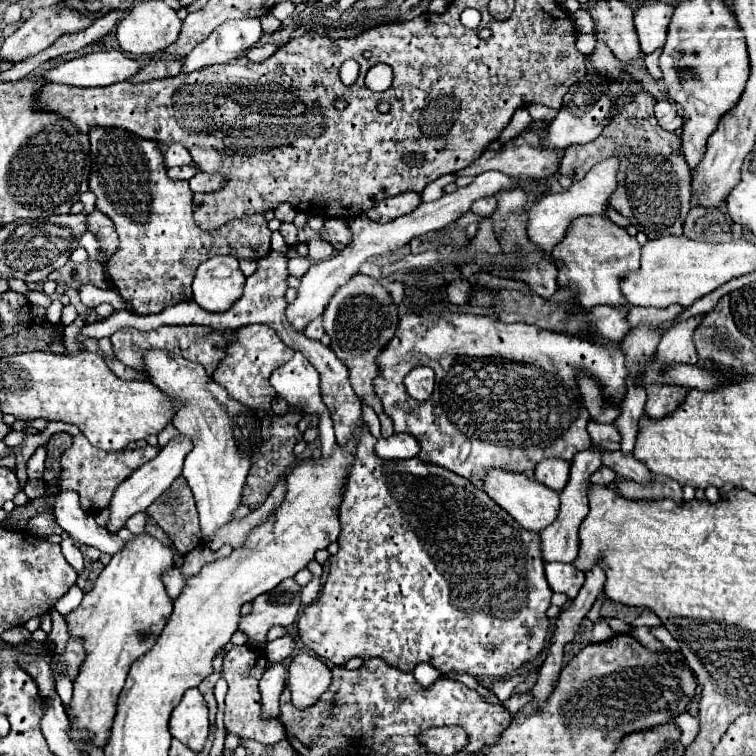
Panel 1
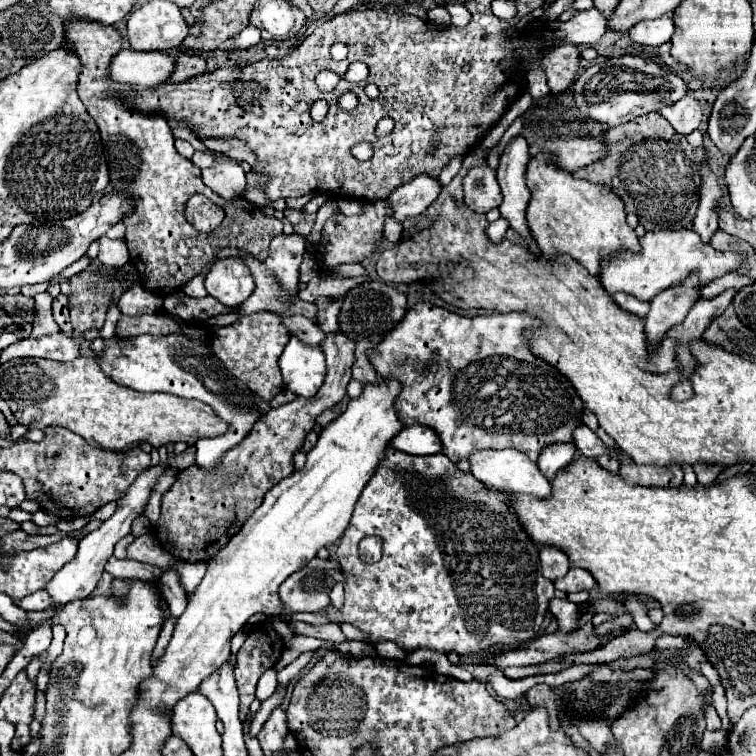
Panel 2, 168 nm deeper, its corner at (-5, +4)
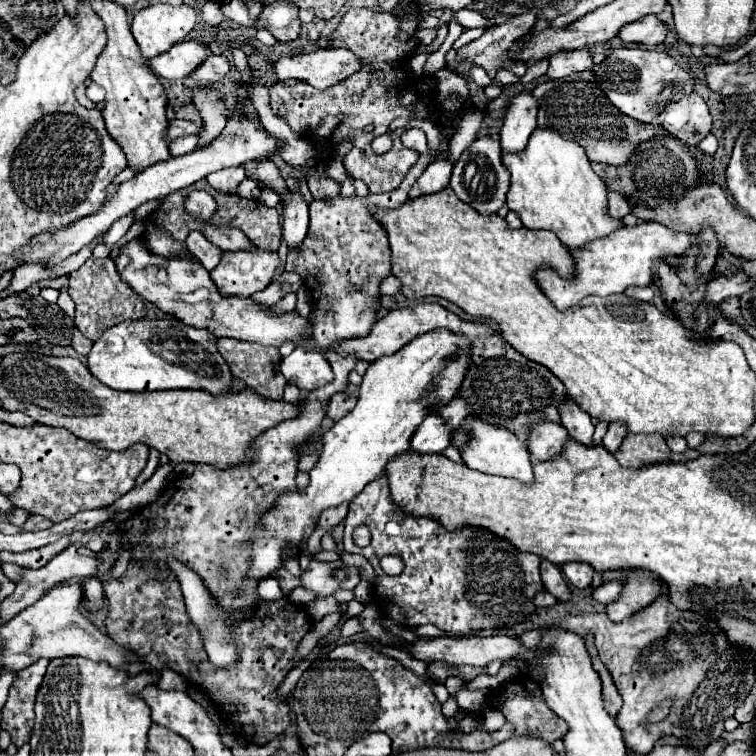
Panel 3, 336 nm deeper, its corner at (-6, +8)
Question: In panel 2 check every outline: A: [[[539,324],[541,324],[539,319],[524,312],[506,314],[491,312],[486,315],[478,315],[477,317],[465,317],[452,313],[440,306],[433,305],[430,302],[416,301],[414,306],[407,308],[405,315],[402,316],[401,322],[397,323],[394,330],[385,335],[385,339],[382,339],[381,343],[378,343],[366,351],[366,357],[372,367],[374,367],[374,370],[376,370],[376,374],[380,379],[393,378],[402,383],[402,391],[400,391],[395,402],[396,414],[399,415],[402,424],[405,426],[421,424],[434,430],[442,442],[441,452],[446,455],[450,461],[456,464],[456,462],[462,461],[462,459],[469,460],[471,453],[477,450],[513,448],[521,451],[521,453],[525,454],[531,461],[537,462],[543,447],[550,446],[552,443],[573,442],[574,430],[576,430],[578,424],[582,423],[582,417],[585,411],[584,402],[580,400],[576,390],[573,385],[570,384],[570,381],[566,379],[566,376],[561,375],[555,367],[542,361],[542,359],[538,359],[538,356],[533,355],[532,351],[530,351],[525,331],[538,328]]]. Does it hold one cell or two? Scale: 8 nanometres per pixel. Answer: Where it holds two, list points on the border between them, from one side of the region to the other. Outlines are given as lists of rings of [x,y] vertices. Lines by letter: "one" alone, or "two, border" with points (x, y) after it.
A: one

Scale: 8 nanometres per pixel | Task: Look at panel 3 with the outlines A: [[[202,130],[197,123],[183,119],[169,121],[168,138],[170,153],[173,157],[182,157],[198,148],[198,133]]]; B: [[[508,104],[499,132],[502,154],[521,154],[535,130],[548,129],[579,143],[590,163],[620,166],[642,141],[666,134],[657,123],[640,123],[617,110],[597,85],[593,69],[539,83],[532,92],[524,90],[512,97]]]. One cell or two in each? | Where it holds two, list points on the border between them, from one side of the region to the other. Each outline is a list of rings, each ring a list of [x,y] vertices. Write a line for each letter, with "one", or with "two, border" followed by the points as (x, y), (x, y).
A: two, border (197, 136), (195, 134), (188, 134), (177, 136), (170, 140)
B: two, border (532, 92), (531, 94), (537, 106), (535, 112), (536, 129)

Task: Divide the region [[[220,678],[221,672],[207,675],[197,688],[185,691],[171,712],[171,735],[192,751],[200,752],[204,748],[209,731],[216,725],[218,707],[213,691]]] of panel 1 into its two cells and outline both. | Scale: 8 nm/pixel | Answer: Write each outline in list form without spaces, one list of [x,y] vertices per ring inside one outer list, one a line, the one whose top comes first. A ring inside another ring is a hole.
[[[221,672],[210,673],[209,676],[199,683],[200,685],[197,687],[204,696],[203,698],[206,700],[208,712],[209,712],[209,722],[210,727],[213,729],[216,725],[216,714],[217,714],[217,703],[214,697],[214,687],[216,682],[221,678]]]
[[[196,687],[185,691],[181,701],[171,712],[169,721],[169,731],[174,739],[196,752],[204,748],[211,730],[208,705],[201,693]]]

